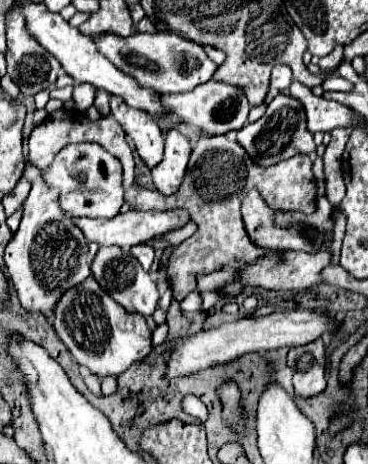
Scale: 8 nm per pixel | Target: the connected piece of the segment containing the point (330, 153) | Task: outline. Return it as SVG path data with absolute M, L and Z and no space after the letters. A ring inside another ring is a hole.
M338 128L332 130L330 136L330 144L326 146L324 152L324 174L326 174L326 198L336 206L342 198L344 198L344 176L342 176L342 168L340 168L340 156L344 152L344 144L350 136L352 128Z

